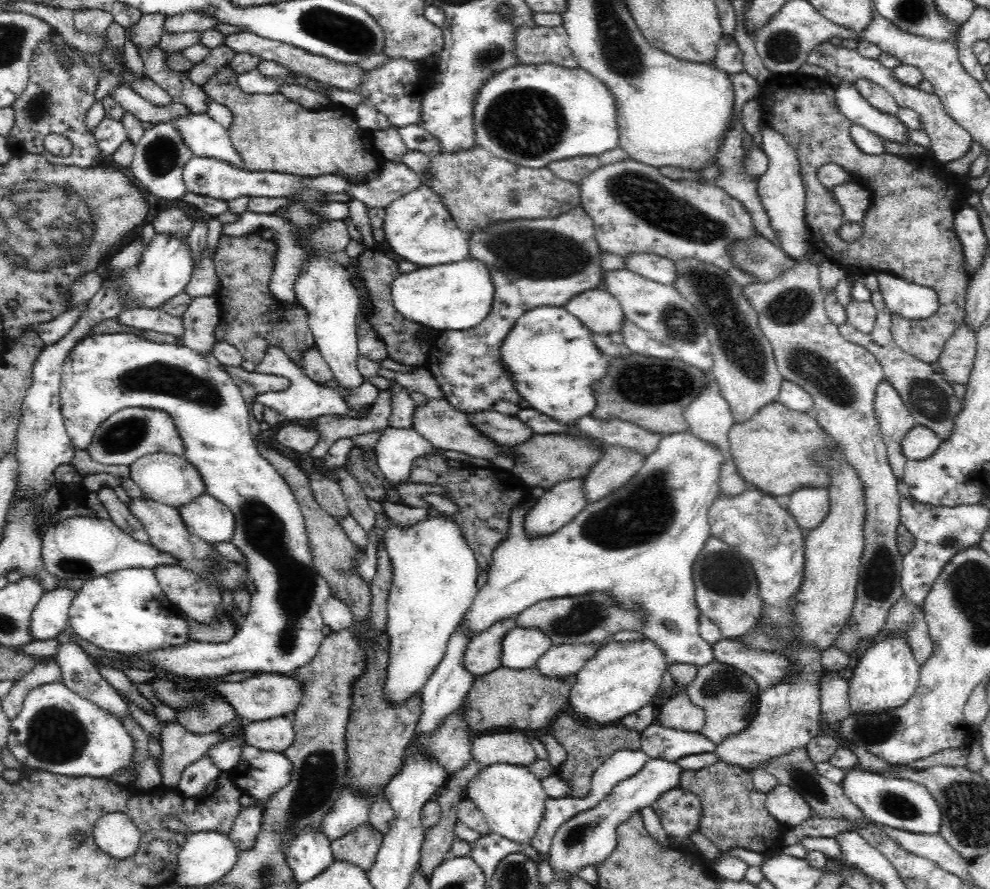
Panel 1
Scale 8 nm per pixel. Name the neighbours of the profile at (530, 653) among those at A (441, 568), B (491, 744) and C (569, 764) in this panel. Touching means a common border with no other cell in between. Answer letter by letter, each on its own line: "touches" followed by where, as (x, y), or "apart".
A: apart
B: apart
C: apart

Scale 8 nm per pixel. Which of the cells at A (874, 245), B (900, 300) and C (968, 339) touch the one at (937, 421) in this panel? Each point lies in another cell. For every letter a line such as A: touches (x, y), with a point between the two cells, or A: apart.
A: touches (902, 349)
B: touches (884, 301)
C: touches (941, 375)

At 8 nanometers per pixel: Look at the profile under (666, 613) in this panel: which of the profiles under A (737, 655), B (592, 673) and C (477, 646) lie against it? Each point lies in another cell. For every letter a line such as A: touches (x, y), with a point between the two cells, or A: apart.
A: touches (713, 652)
B: touches (664, 657)
C: touches (493, 623)

